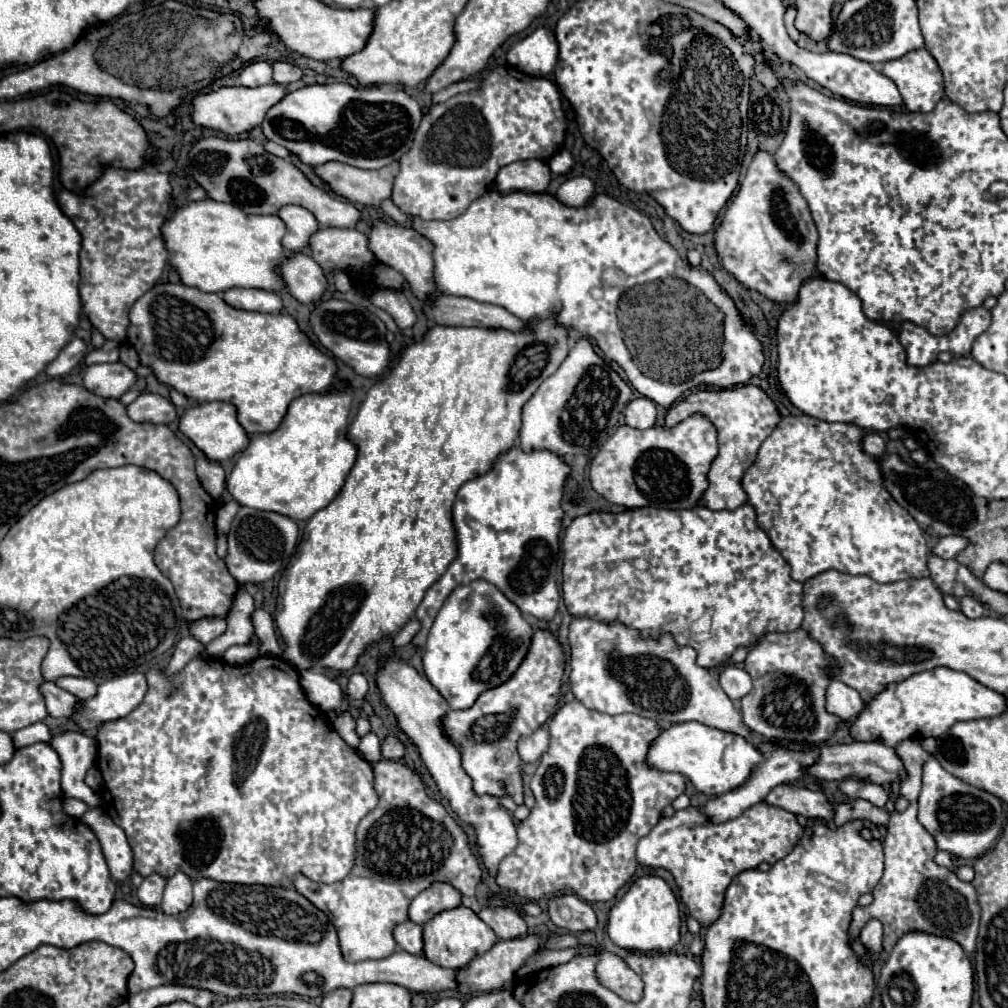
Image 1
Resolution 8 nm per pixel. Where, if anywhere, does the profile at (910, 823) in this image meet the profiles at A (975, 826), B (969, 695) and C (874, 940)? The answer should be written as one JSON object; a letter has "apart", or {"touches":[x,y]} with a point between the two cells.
{"A":{"touches":[917,808]},"B":{"touches":[906,739]},"C":{"touches":[882,934]}}

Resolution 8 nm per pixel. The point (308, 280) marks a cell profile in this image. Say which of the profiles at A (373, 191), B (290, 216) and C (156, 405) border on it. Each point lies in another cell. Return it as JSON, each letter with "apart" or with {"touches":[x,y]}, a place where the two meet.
{"A":"apart","B":{"touches":[297,252]},"C":"apart"}

